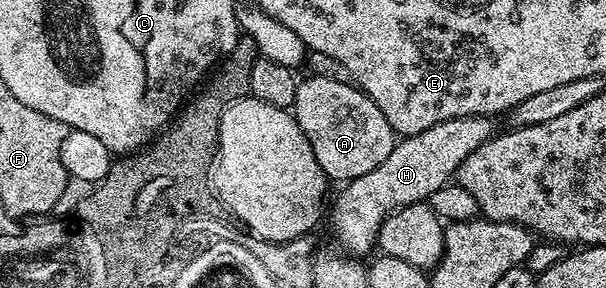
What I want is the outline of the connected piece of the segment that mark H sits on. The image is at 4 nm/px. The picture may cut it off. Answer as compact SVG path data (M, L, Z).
M483 114L443 120L443 124L427 128L427 132L402 137L394 145L391 156L387 156L375 172L344 183L342 190L345 191L333 206L333 234L342 246L340 249L353 256L362 256L374 249L383 220L404 206L428 203L429 197L439 192L439 188L450 185L459 164L463 164L475 148L494 137L493 122L492 117Z

